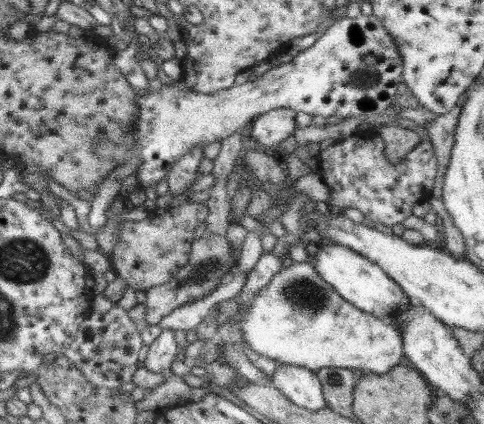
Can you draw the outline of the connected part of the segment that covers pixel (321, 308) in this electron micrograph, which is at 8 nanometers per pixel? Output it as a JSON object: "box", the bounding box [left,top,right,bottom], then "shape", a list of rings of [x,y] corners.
{"box":[212,262,403,375],"shape":[[[292,262],[287,269],[279,269],[271,278],[271,282],[265,284],[252,299],[249,309],[240,307],[238,295],[218,303],[212,309],[218,327],[229,320],[239,320],[238,324],[244,337],[243,345],[248,344],[251,351],[273,359],[278,365],[298,365],[314,372],[324,367],[340,367],[354,370],[358,374],[371,372],[384,375],[392,371],[403,359],[402,335],[395,324],[365,313],[345,301],[335,288],[317,274],[315,265],[311,262]]]}

